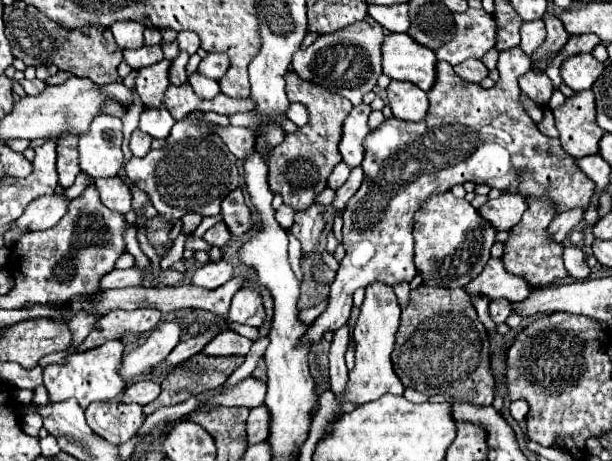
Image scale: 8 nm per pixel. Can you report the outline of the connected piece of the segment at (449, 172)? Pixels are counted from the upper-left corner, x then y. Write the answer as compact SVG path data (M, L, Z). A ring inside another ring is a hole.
M519 47L502 51L499 53L497 69L501 73L499 83L495 83L491 89L483 89L481 85L461 79L449 63L439 61L435 85L427 93L429 95L427 117L417 123L387 119L365 137L363 141L365 179L343 211L343 247L347 255L341 261L335 281L331 283L327 311L321 313L311 325L311 335L307 337L311 339L311 343L315 343L323 333L337 331L349 321L355 289L361 287L365 289L377 281L383 285L395 285L399 281L411 281L417 275L413 261L415 213L421 209L421 205L427 199L449 191L453 185L473 181L473 183L485 183L501 191L511 191L511 193L519 191L525 197L549 197L557 207L557 213L575 207L583 211L589 209L591 199L595 195L595 183L581 169L575 167L575 159L571 159L561 149L559 139L551 139L537 129L533 119L523 111L519 103L521 89L517 85L517 79L531 69L531 58L527 57Z

